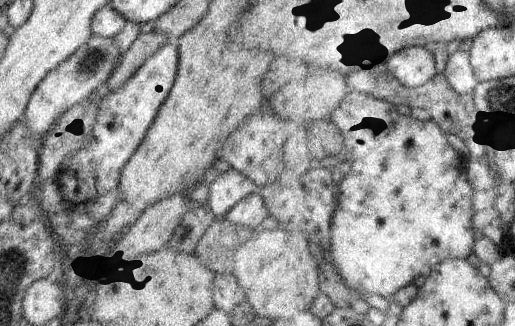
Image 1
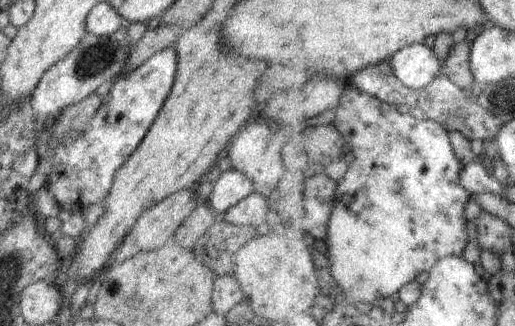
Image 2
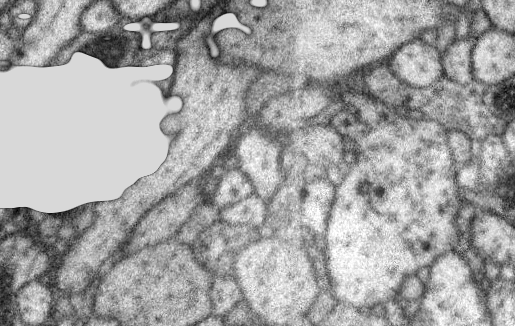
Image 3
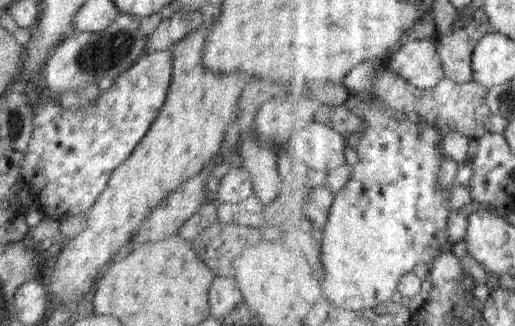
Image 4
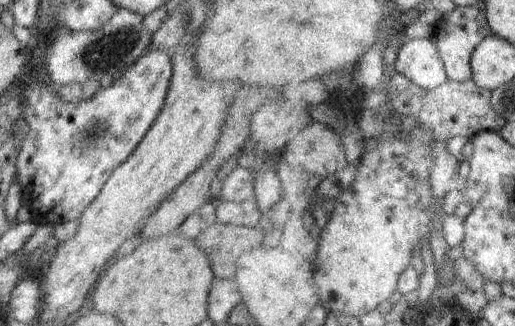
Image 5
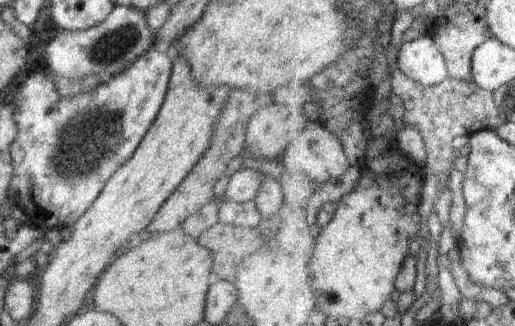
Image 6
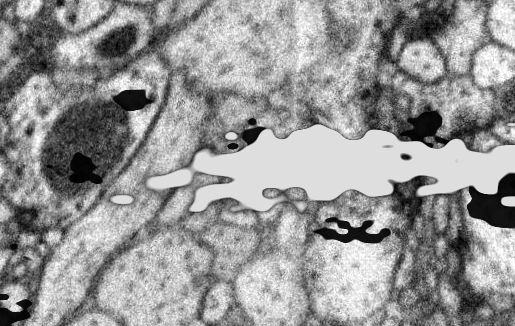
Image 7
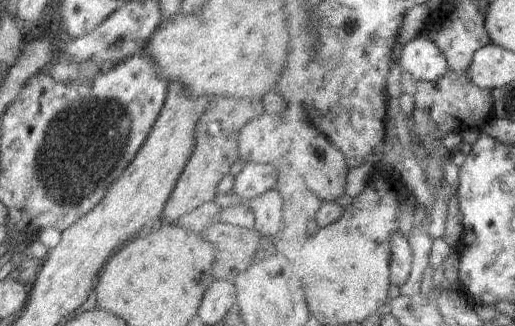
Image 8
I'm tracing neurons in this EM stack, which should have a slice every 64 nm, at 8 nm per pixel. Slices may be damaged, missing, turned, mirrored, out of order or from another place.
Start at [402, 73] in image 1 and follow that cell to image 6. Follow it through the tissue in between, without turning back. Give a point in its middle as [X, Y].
[423, 59]

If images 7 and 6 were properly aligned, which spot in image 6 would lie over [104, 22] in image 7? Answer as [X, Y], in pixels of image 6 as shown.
[104, 22]

